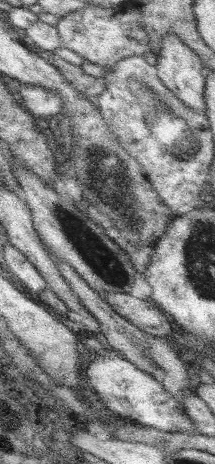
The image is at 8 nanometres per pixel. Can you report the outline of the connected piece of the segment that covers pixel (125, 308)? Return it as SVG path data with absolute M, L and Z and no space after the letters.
M132 292L108 293L102 296L121 317L143 333L159 338L174 335L169 319L153 303L132 296Z

